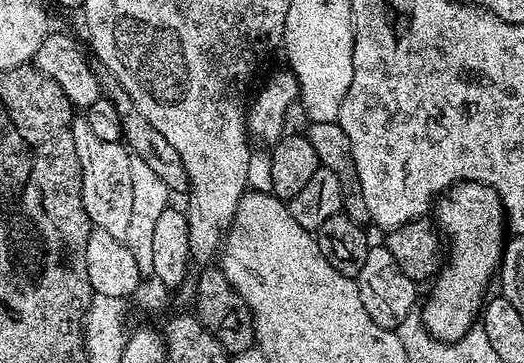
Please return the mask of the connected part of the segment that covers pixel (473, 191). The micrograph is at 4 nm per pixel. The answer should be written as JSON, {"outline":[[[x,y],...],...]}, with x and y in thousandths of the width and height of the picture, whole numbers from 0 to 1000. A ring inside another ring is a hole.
{"outline":[[[865,507],[834,543],[830,595],[832,584],[832,625],[853,664],[853,725],[830,763],[826,815],[813,826],[809,818],[803,893],[828,937],[859,950],[884,934],[920,868],[929,826],[926,802],[939,771],[943,780],[956,736],[968,669],[968,609],[948,526],[927,507]]]}

